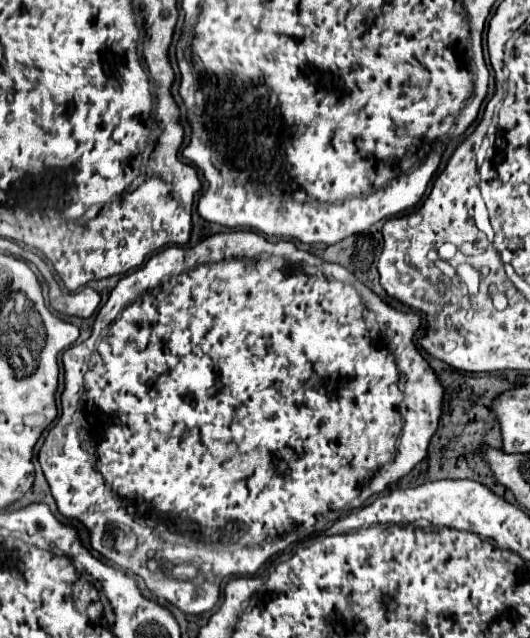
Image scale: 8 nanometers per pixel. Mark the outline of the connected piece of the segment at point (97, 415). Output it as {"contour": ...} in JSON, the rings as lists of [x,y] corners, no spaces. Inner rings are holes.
{"contour":[[[230,231],[230,233],[216,233],[190,249],[168,247],[152,255],[146,265],[122,277],[118,285],[112,289],[108,303],[100,309],[94,321],[92,335],[80,345],[70,347],[62,355],[62,363],[66,371],[64,391],[62,391],[62,417],[58,419],[56,427],[52,427],[52,431],[48,433],[44,447],[38,455],[42,471],[50,485],[52,497],[56,499],[58,511],[68,519],[82,521],[90,529],[92,533],[90,543],[102,557],[120,565],[124,571],[142,577],[150,589],[158,591],[160,597],[176,605],[180,611],[192,613],[192,615],[210,611],[218,603],[222,577],[254,575],[274,555],[282,553],[296,541],[312,535],[314,531],[328,527],[328,523],[332,525],[334,521],[338,521],[350,503],[352,503],[350,508],[360,508],[373,494],[379,494],[379,478],[380,491],[384,491],[386,485],[402,479],[420,461],[426,459],[430,439],[440,427],[444,387],[440,385],[434,369],[420,355],[414,343],[420,327],[422,327],[422,317],[418,313],[406,313],[406,311],[394,309],[380,295],[376,295],[370,287],[360,283],[348,269],[340,265],[324,263],[312,253],[296,249],[292,241],[272,243],[264,235],[258,235],[254,231]],[[114,535],[120,539],[120,545],[114,543]],[[164,541],[182,543],[182,545],[180,549],[172,549],[172,545],[166,545]],[[184,545],[208,547],[212,551],[188,549]],[[152,559],[164,567],[162,573],[150,571],[148,565]],[[204,565],[210,565],[208,573],[204,573]]]}

